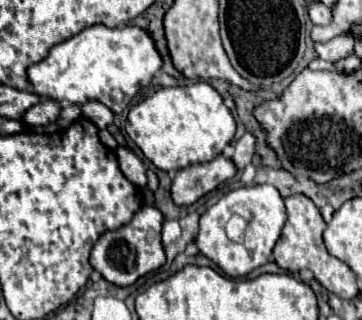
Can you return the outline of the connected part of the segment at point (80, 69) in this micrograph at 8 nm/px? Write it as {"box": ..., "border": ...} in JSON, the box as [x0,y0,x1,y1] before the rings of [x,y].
{"box":[26,24,160,114],"border":[[[98,24],[82,30],[62,44],[56,44],[50,54],[42,62],[32,64],[26,74],[32,92],[40,98],[70,102],[78,106],[96,100],[106,104],[114,114],[120,114],[138,94],[138,90],[150,84],[154,72],[160,70],[160,66],[160,54],[154,48],[148,32],[136,26],[110,30]]]}

